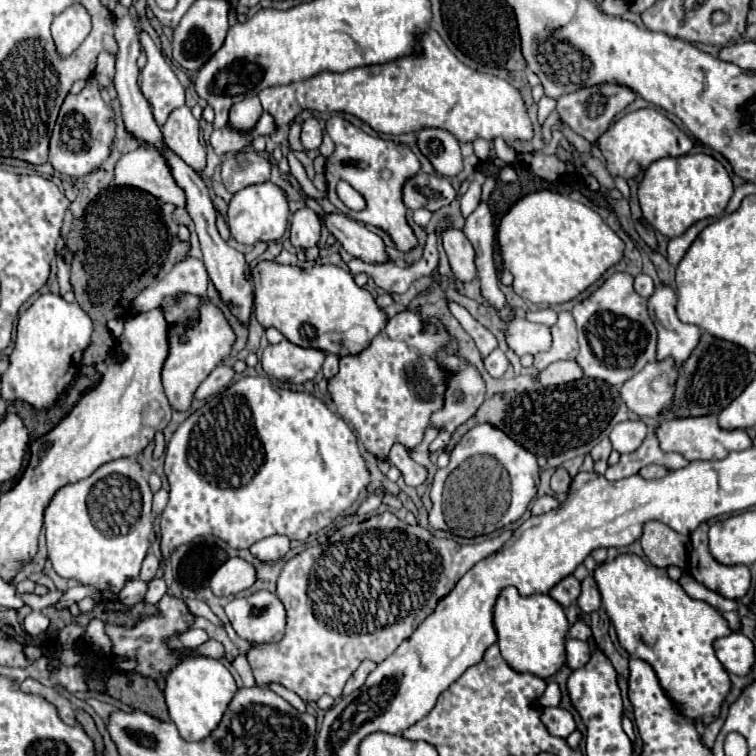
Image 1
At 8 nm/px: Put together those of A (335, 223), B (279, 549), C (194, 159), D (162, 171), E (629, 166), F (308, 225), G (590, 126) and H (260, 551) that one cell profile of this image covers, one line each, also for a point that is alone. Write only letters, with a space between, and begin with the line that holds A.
A
B H
C
D
E
F
G

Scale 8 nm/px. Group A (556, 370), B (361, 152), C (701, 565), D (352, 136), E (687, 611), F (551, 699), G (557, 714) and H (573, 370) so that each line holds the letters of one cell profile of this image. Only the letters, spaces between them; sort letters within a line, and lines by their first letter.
A H
B D
C
E
F
G

